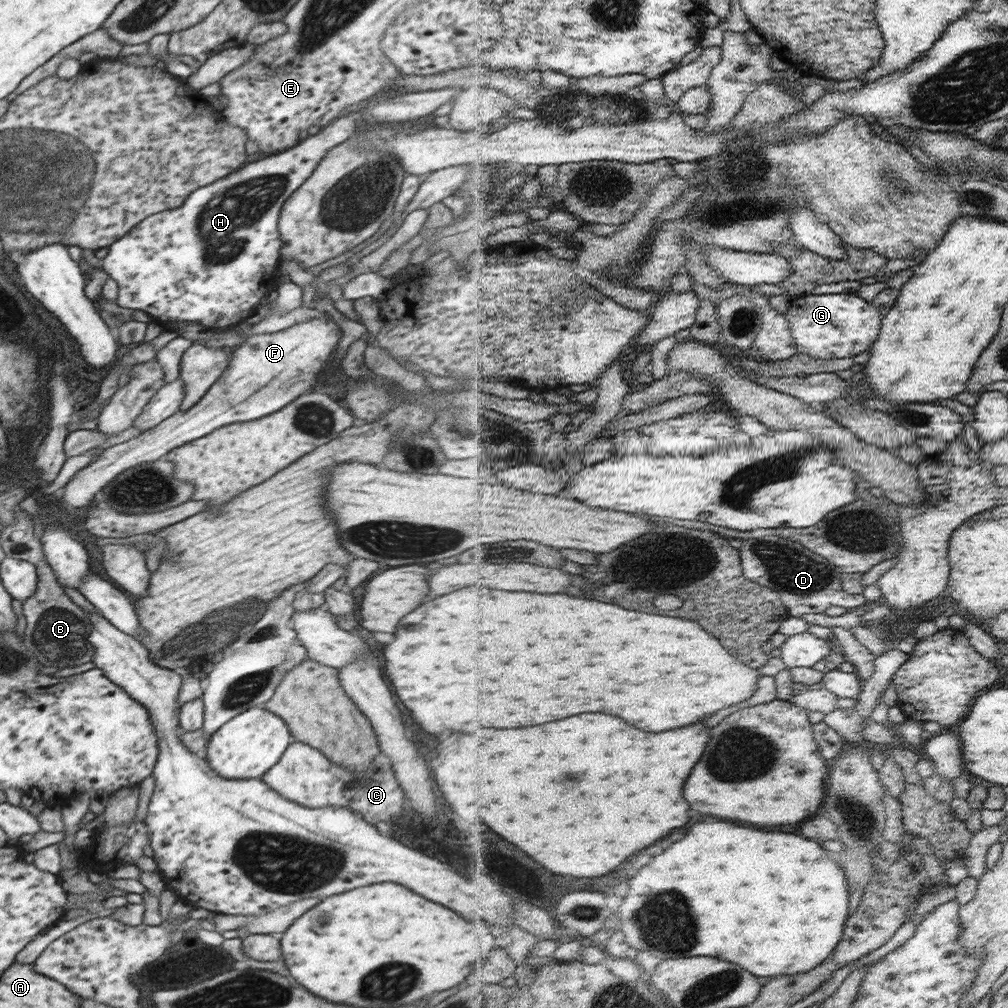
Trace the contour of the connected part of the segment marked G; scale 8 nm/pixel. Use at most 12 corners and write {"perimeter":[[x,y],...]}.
{"perimeter":[[857,292],[793,298],[799,352],[824,360],[870,351],[882,307]]}

